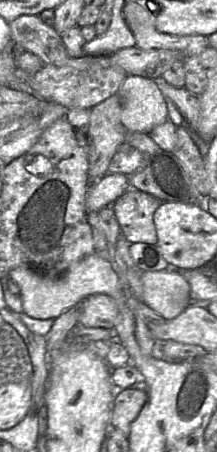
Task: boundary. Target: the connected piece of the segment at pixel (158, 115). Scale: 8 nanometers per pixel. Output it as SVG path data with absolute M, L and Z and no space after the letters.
M128 75L118 90L121 99L121 123L128 132L147 133L167 120L165 99L158 89L154 79Z

